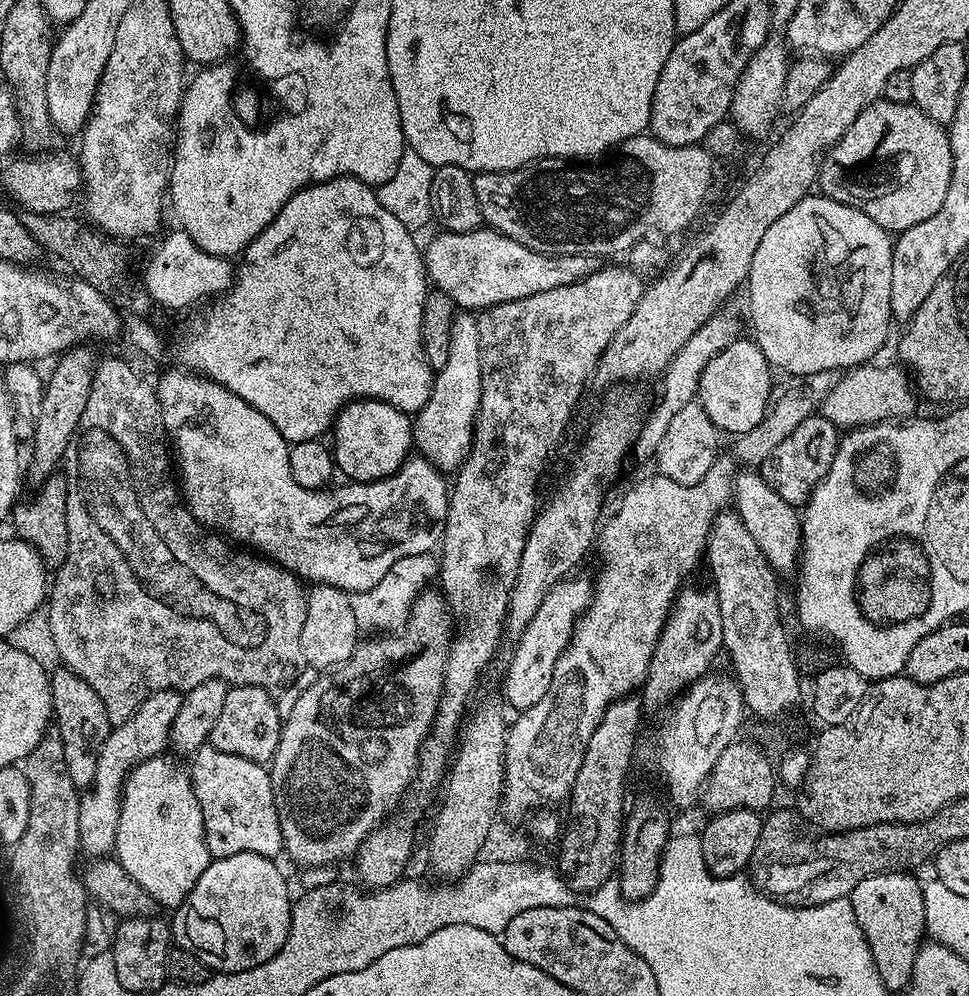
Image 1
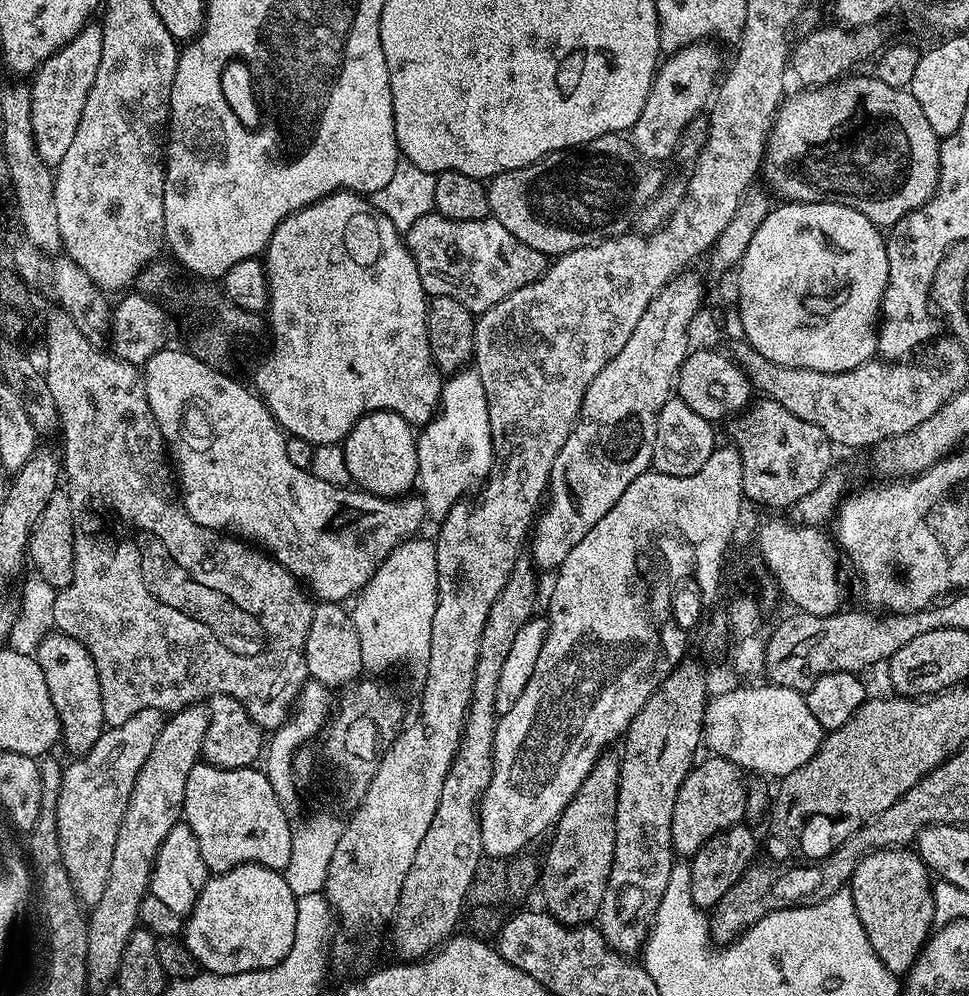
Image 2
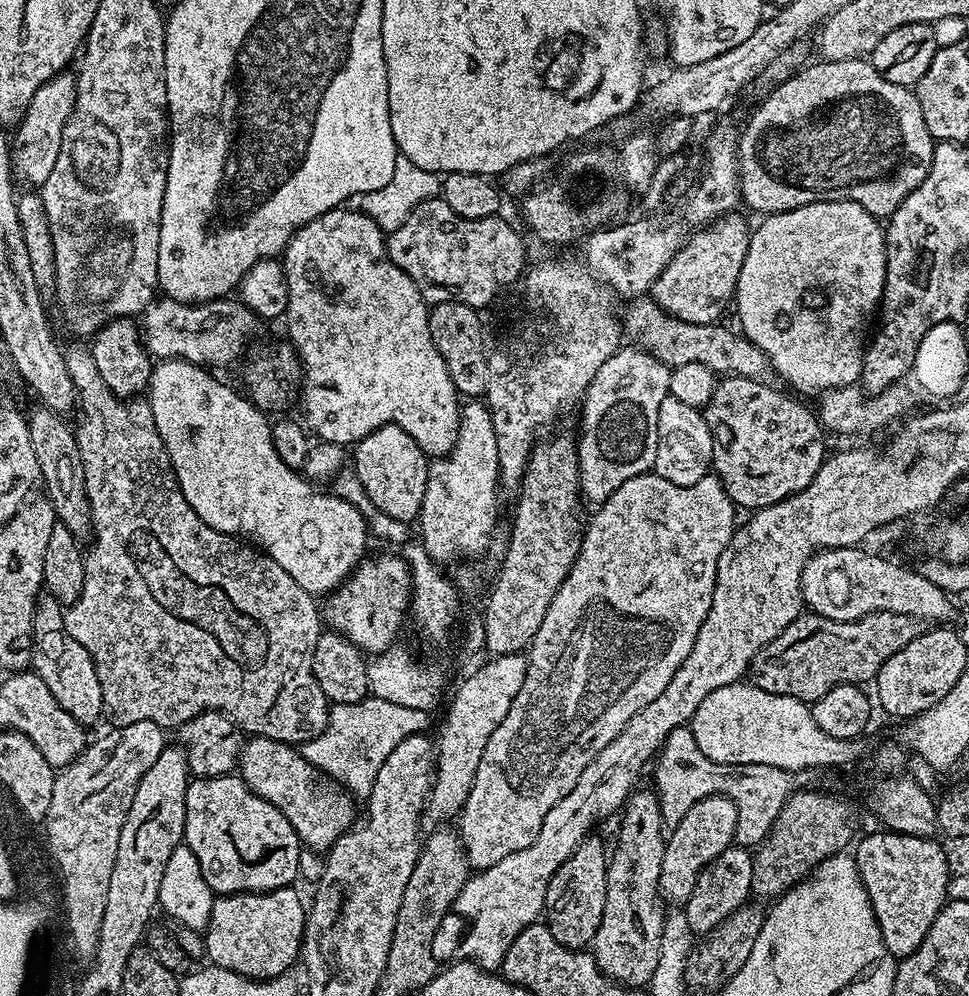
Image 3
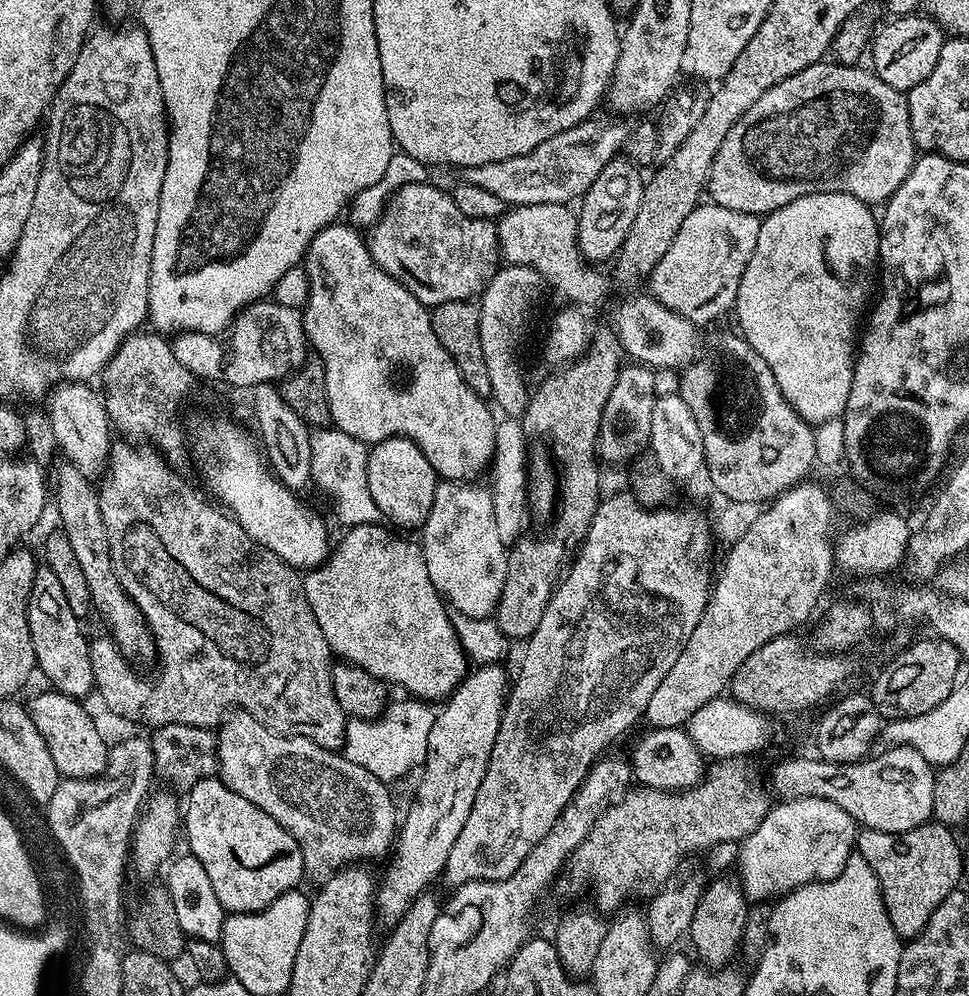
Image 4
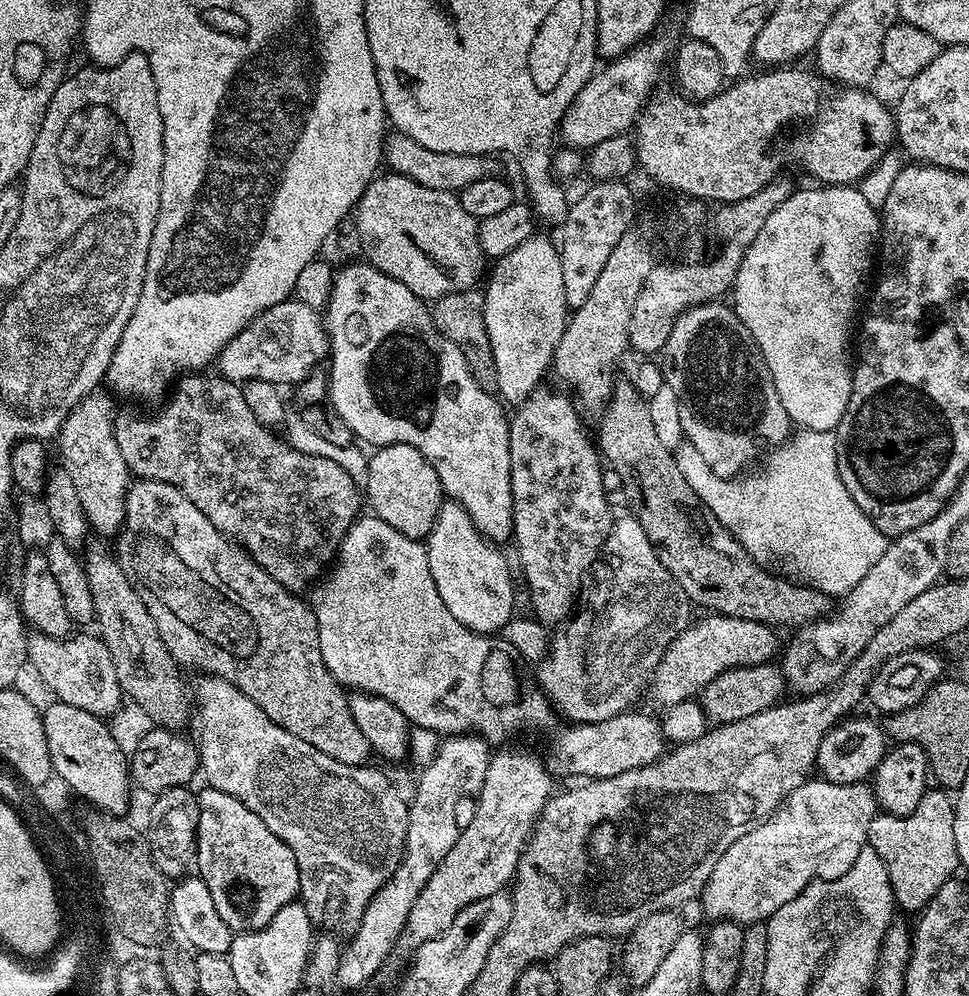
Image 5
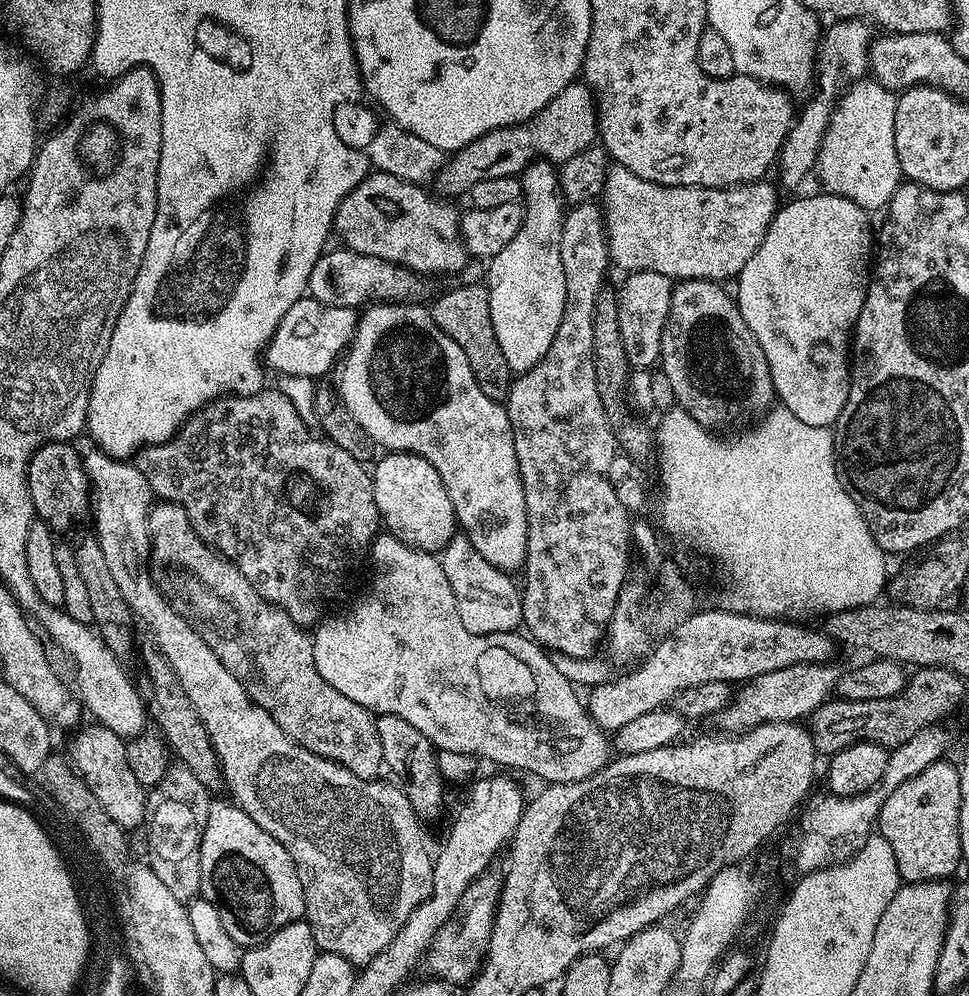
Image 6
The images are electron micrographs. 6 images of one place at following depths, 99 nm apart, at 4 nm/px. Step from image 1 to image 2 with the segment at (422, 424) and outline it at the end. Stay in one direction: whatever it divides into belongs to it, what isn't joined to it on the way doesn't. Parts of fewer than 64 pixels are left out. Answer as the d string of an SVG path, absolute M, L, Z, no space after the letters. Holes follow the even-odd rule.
M475 367L453 372L443 381L440 407L436 409L435 416L419 429L416 453L418 492L427 515L431 519L433 516L433 521L444 520L452 507L467 497L464 495L471 488L476 490L483 485L492 465L492 435L486 390L482 390L482 378Z

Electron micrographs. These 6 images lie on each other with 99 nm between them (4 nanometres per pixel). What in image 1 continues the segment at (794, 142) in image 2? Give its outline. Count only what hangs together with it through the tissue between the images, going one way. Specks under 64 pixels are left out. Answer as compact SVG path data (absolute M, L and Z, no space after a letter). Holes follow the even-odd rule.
M883 98L866 105L862 114L854 118L854 124L840 141L828 149L820 162L818 177L819 195L828 196L834 202L842 202L854 210L862 210L866 218L878 222L889 234L899 234L926 222L942 207L946 190L950 190L952 155L945 125L934 122L915 104L899 104Z

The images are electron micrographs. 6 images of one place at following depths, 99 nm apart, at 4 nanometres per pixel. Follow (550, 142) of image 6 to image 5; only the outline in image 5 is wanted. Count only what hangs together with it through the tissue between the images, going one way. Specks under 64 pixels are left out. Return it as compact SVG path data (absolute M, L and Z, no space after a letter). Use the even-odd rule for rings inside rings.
M653 34L641 44L635 44L624 56L605 63L578 90L574 102L564 112L558 136L569 148L589 150L608 138L625 134L640 119L645 104L649 103L652 87L660 76L660 64L669 63L674 43L668 36ZM605 67L605 68L604 68ZM604 68L604 69L603 69Z

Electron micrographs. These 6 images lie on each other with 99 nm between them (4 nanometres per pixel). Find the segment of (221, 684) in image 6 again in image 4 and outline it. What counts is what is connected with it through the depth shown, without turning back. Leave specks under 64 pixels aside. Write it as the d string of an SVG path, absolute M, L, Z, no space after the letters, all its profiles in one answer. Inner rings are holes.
M88 382L57 384L47 397L46 411L51 425L54 426L59 455L78 466L84 476L96 478L107 469L108 456L112 453L114 443L114 429L108 423L103 395L97 389L95 392L92 386ZM236 710L223 717L216 732L216 763L218 765L218 778L226 787L234 790L234 794L242 794L242 798L246 798L246 802L254 802L254 806L258 806L258 810L270 814L270 818L274 818L274 822L278 822L278 826L285 828L294 838L294 842L298 842L304 859L304 874L309 881L312 879L316 880L315 882L323 882L329 880L334 872L340 871L345 866L352 866L357 862L368 862L364 860L376 860L379 856L385 855L384 857L387 857L389 855L398 835L398 812L396 816L396 804L392 801L391 794L388 793L389 785L376 778L374 774L370 774L368 770L348 761L339 751L323 748L301 736L280 736L277 732L272 732L266 726L262 726L262 722L258 722L258 718L254 718L249 712Z

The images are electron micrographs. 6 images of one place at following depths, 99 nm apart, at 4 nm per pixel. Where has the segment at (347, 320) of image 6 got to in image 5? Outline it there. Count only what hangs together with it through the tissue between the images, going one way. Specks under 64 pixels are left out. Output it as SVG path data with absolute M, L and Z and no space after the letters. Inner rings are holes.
M289 298L258 314L234 338L218 357L219 375L228 380L261 380L277 386L302 383L329 355L328 330L321 313L301 300Z

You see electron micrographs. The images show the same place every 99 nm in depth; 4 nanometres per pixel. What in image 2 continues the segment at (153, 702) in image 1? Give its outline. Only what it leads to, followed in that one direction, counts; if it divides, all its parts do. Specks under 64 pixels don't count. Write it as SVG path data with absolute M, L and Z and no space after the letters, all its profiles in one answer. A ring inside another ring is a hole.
M153 708L138 710L138 714L126 718L122 726L104 731L86 755L73 759L72 765L64 768L56 807L56 829L62 862L81 905L96 904L98 898L102 898L102 890L106 890L110 862L114 859L114 842L118 842L118 826L122 826L134 782L165 719L165 713Z

